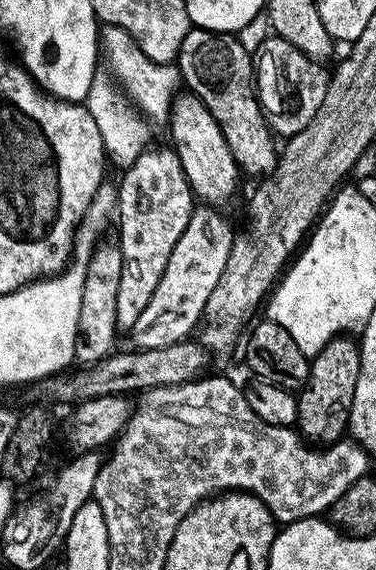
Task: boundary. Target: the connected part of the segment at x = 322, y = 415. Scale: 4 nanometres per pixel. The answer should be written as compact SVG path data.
M351 336L335 337L316 357L311 358L308 367L308 382L298 393L298 415L296 425L305 441L323 447L332 445L345 436L350 407L354 403L354 387L358 387L360 374L360 347Z

